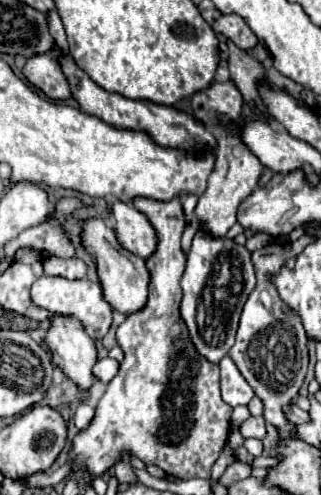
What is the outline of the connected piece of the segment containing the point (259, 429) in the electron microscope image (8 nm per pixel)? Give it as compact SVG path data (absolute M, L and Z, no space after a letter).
M249 417L243 425L241 425L241 435L247 437L255 437L255 439L263 439L267 433L265 429L265 419L263 417Z

